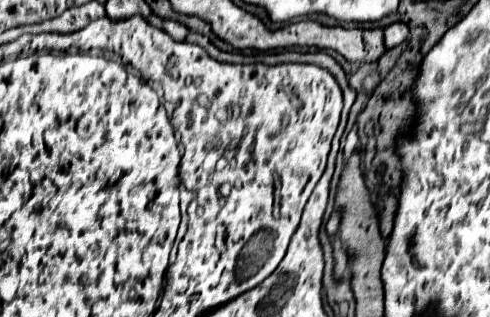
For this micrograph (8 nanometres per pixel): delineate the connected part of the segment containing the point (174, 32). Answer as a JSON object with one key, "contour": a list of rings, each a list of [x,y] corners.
{"contour":[[[162,19],[162,29],[164,29],[166,33],[170,33],[170,35],[174,37],[174,41],[186,41],[188,35],[190,35],[190,31],[188,31],[182,23],[170,21],[170,19]]]}

